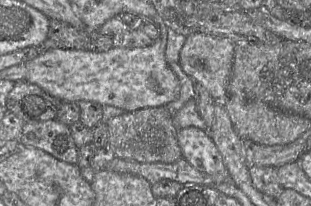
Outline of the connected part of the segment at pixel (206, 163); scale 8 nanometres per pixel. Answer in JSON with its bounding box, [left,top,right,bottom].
[177,127,230,180]

